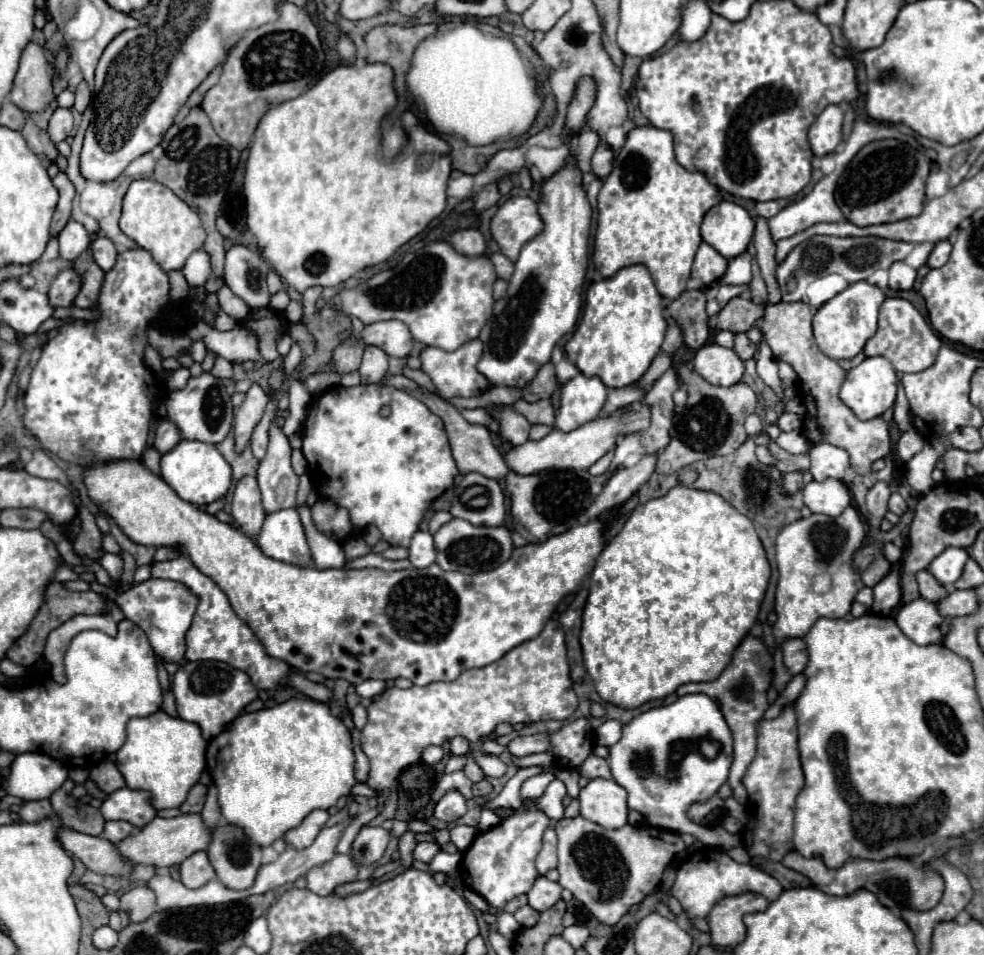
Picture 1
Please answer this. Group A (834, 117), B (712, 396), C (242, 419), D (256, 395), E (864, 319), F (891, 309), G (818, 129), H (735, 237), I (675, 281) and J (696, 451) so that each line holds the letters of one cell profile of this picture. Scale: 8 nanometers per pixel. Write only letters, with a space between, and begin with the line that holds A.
A G
B J
C D
E
F
H
I

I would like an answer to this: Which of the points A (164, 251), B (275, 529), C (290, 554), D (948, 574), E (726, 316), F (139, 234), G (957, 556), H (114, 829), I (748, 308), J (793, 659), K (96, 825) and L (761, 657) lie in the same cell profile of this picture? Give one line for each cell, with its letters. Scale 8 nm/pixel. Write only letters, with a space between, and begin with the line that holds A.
A F
B C
D G
E I
H
J
K
L

